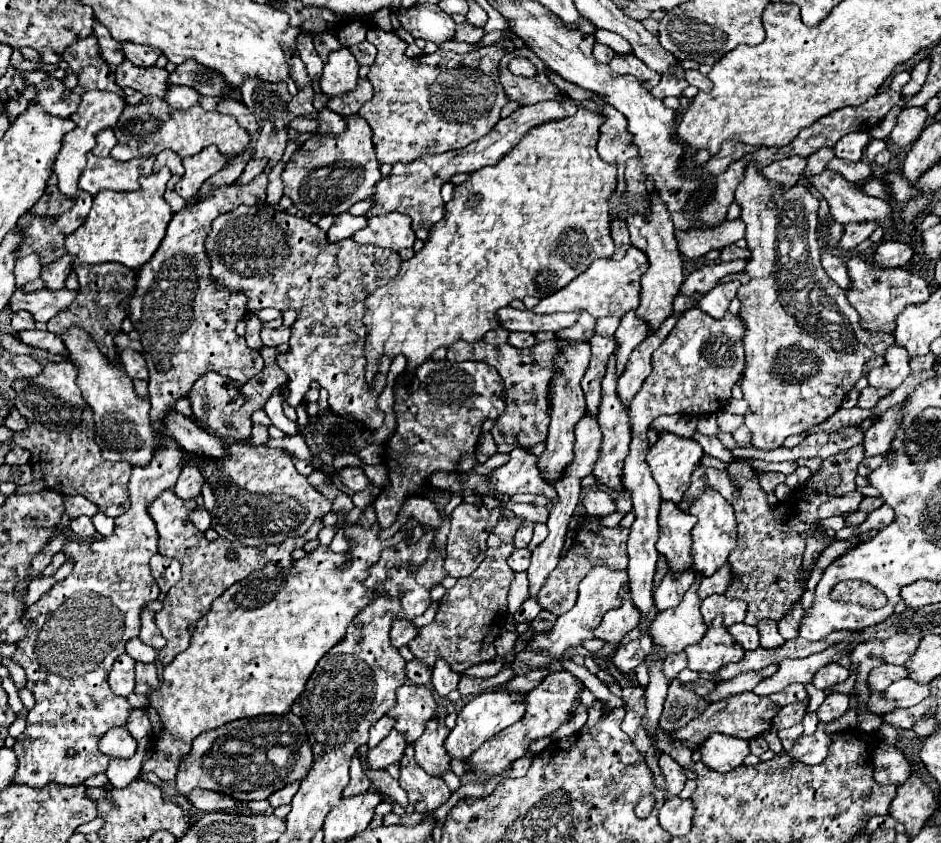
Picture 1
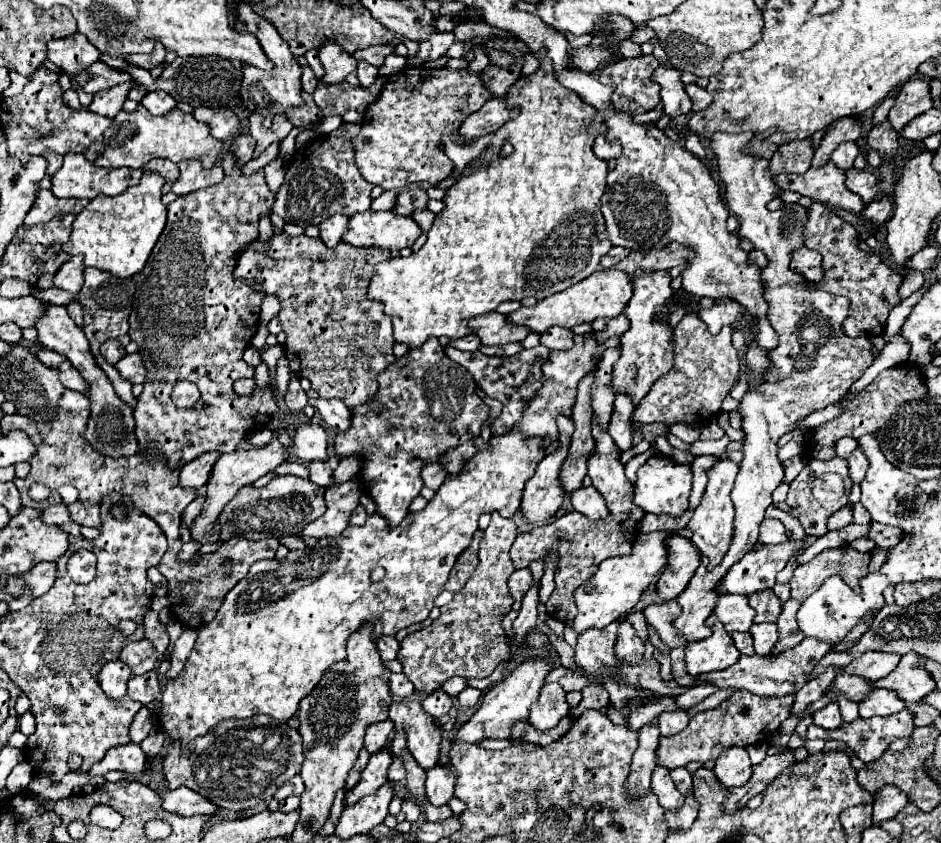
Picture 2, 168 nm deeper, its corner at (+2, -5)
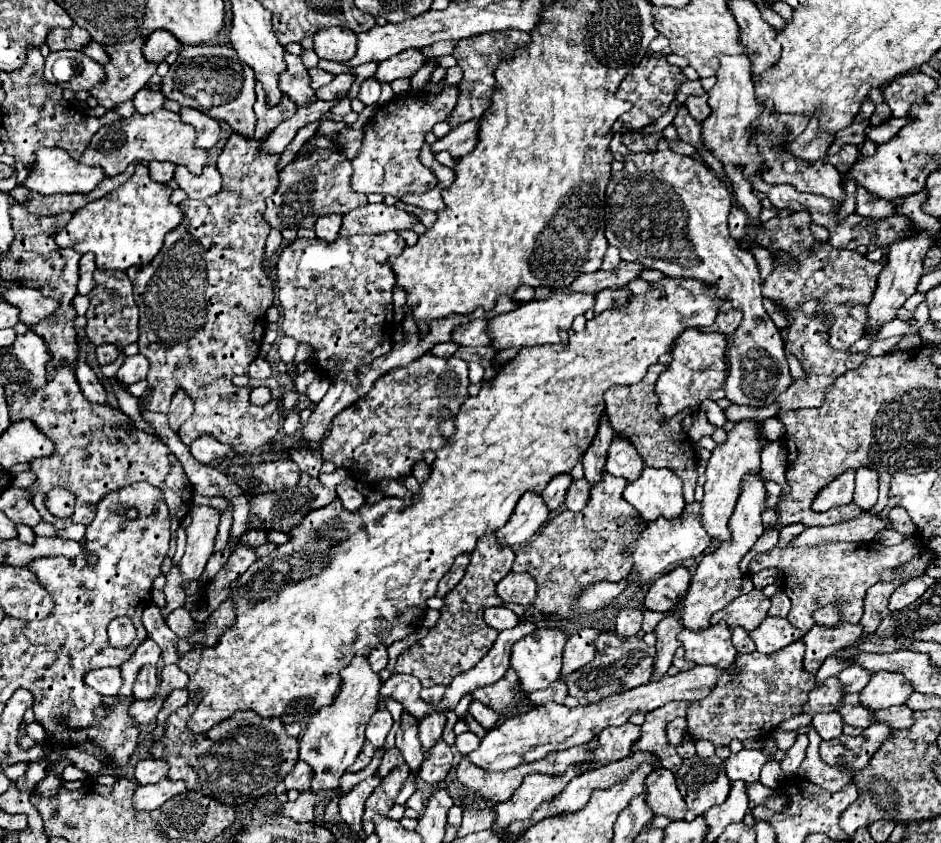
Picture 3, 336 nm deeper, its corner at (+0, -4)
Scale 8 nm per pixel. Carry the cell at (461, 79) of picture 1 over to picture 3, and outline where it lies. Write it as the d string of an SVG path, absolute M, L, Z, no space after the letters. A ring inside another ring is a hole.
M445 86L437 94L429 94L425 90L405 92L395 96L385 106L379 106L373 118L363 126L363 144L357 156L353 158L353 176L351 184L355 192L377 192L381 196L395 196L397 208L417 214L417 207L402 202L403 194L417 192L423 194L437 186L437 176L431 168L423 166L419 160L421 148L425 144L427 132L433 130L437 122L447 122L449 114L457 104L457 96L461 94L459 86Z

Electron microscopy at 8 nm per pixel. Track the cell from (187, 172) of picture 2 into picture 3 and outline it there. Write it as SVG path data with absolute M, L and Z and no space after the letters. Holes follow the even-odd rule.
M177 166L175 182L181 190L187 192L189 198L207 198L221 190L221 174L215 166L205 166L199 176L193 176L185 166Z

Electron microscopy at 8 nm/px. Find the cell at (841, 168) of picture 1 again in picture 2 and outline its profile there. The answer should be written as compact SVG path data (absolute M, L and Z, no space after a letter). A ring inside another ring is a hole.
M849 169L845 171L847 175L847 187L861 195L863 203L869 205L871 201L875 201L875 197L879 195L879 187L877 187L877 177L871 173L871 171L855 171L855 169Z

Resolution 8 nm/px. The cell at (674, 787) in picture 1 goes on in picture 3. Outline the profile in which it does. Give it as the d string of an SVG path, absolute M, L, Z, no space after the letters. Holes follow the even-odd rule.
M667 768L653 770L647 776L645 786L647 786L647 794L649 794L647 800L649 800L653 814L657 814L657 816L663 814L671 820L683 820L683 816L687 812L687 804L685 804L681 792L677 790L675 776L671 770L667 770Z

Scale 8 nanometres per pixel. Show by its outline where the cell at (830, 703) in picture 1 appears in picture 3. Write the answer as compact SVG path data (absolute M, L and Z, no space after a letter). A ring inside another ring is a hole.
M827 712L821 716L813 716L813 726L823 740L833 740L843 732L843 718L839 712Z

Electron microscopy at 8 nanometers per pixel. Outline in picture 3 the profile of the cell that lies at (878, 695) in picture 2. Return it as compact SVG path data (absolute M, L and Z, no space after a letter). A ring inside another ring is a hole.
M859 692L845 694L845 704L843 704L843 708L839 712L843 714L843 722L845 724L857 726L857 728L867 728L867 726L875 724L875 716L873 716L875 712L861 704Z

